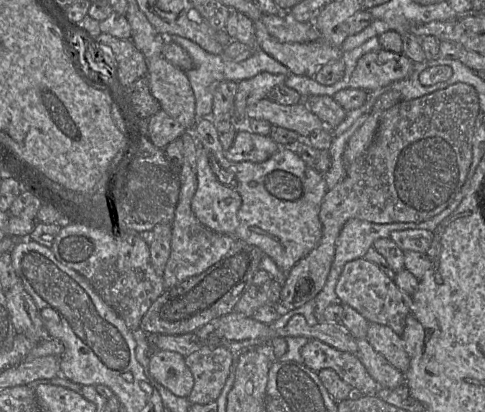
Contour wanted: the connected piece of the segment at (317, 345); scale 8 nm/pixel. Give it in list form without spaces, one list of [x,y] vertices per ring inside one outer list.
[[[311,339],[302,347],[301,356],[303,364],[312,371],[335,371],[352,388],[352,393],[366,396],[376,394],[378,390],[378,384],[354,354],[337,350],[320,340]]]

